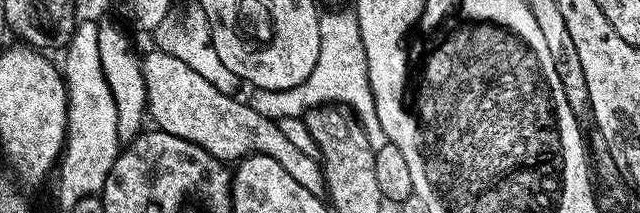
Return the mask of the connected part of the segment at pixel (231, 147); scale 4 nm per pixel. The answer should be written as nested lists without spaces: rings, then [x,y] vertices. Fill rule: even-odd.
[[[159,48],[151,49],[147,55],[144,54],[142,73],[145,77],[146,93],[148,100],[148,116],[158,130],[172,133],[172,135],[181,137],[185,141],[193,141],[193,145],[201,145],[215,159],[220,161],[238,161],[247,158],[248,155],[264,155],[273,157],[301,185],[304,189],[309,189],[309,193],[322,196],[327,190],[327,182],[323,180],[323,169],[319,159],[309,157],[306,153],[301,153],[300,149],[292,144],[285,137],[279,128],[278,122],[269,117],[263,117],[253,109],[250,102],[239,100],[235,95],[226,95],[216,86],[211,85],[209,81],[201,77],[196,70],[189,68],[185,62],[180,61],[177,57],[165,53]]]

